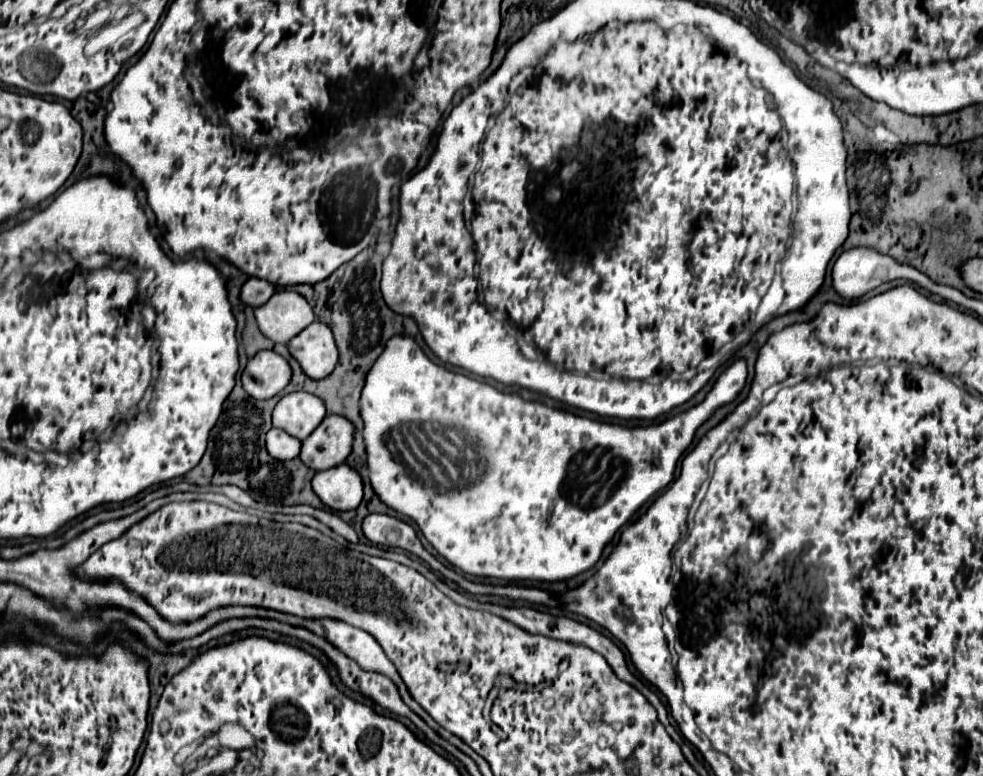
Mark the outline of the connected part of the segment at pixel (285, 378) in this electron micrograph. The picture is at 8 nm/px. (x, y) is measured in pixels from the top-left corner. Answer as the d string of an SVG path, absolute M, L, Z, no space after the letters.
M259 351L247 361L241 373L243 389L255 399L269 399L277 395L289 383L289 379L289 363L273 351Z

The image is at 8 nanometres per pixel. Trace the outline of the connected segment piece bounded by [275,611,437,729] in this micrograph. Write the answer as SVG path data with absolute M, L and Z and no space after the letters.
M275 611L275 619L283 619L285 623L293 623L293 625L299 625L299 627L305 627L305 629L309 629L309 631L313 631L313 633L317 633L317 635L325 635L335 647L339 647L347 657L351 657L351 659L355 659L365 671L379 671L379 673L383 673L383 675L387 675L389 679L393 679L395 681L395 685L399 687L399 693L401 693L401 697L403 697L403 701L427 723L427 725L431 725L433 729L437 729L437 725L435 725L435 719L431 719L431 715L413 699L413 695L407 691L407 687L405 687L405 683L403 683L403 679L399 677L399 673L397 673L397 669L395 669L395 665L385 657L385 651L379 647L379 643L375 643L375 639L369 635L369 633L363 633L361 629L357 629L357 627L353 627L353 625L349 625L349 623L343 623L343 621L339 621L339 619L307 619L307 617L297 617L297 615L283 615L283 613L277 613Z

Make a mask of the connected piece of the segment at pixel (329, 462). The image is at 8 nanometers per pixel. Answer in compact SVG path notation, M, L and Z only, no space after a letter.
M327 415L319 427L303 441L299 459L315 471L341 465L351 453L353 425L341 415Z

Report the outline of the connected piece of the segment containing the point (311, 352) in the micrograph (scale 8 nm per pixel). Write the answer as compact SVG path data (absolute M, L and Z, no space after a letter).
M313 321L311 325L307 325L305 331L295 335L287 343L287 349L311 379L327 377L337 363L333 333L321 321Z

